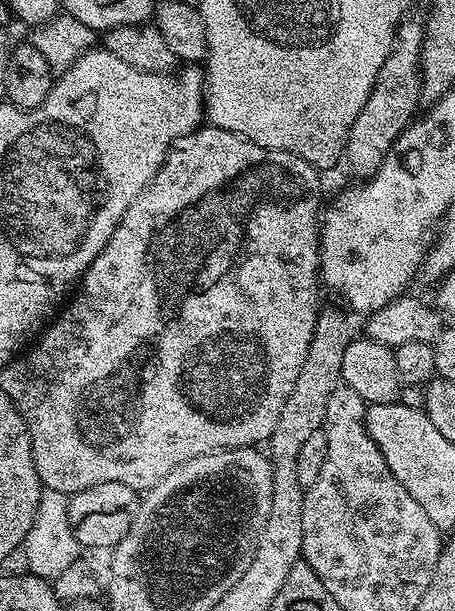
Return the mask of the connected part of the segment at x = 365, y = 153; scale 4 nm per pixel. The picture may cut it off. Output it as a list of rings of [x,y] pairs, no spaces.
[[[407,19],[398,25],[398,35],[394,41],[394,49],[374,83],[368,102],[364,102],[364,110],[356,114],[356,122],[352,122],[352,130],[348,130],[344,164],[347,164],[358,178],[369,178],[374,175],[384,158],[398,141],[398,135],[409,128],[415,119],[414,111],[420,108],[422,95],[422,38],[424,28],[421,23]]]

